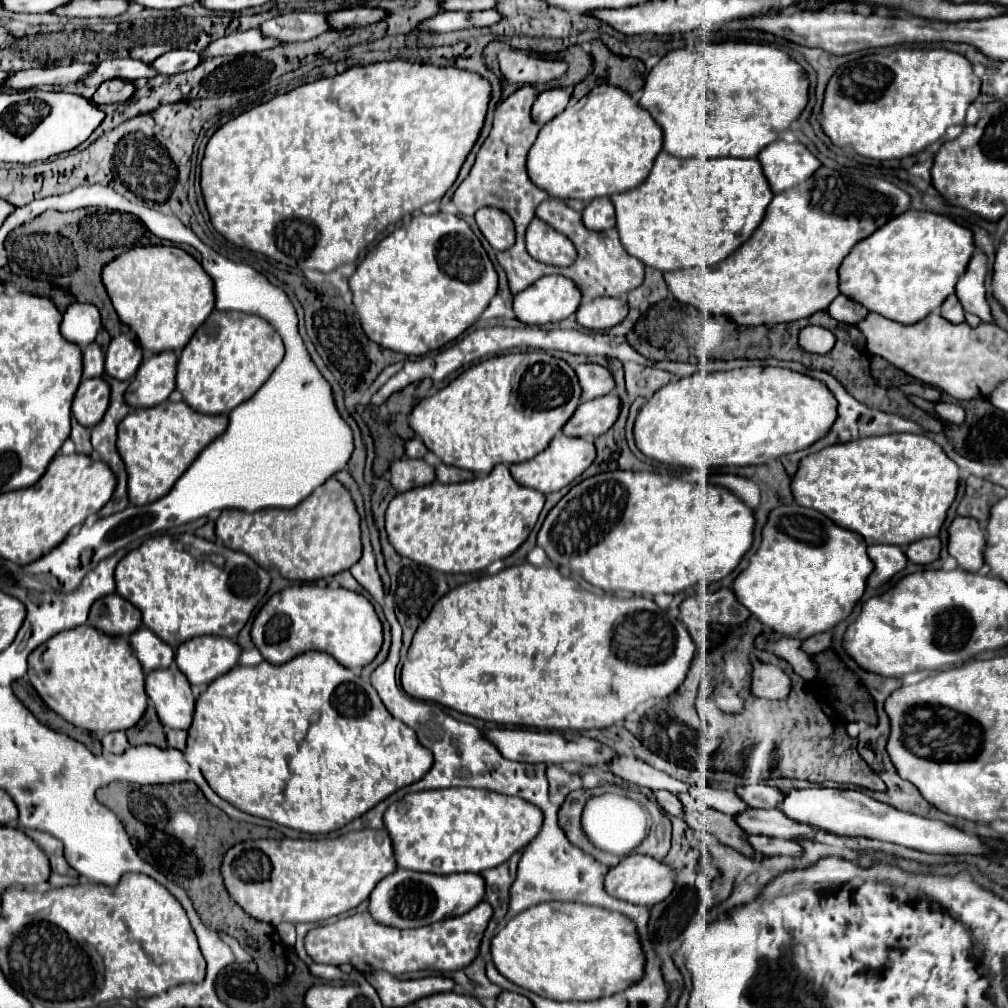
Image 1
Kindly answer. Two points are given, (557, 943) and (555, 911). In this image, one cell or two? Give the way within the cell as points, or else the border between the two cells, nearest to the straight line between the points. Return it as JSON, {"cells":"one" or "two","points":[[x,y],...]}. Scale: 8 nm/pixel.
{"cells":"one","points":[[555,927]]}

